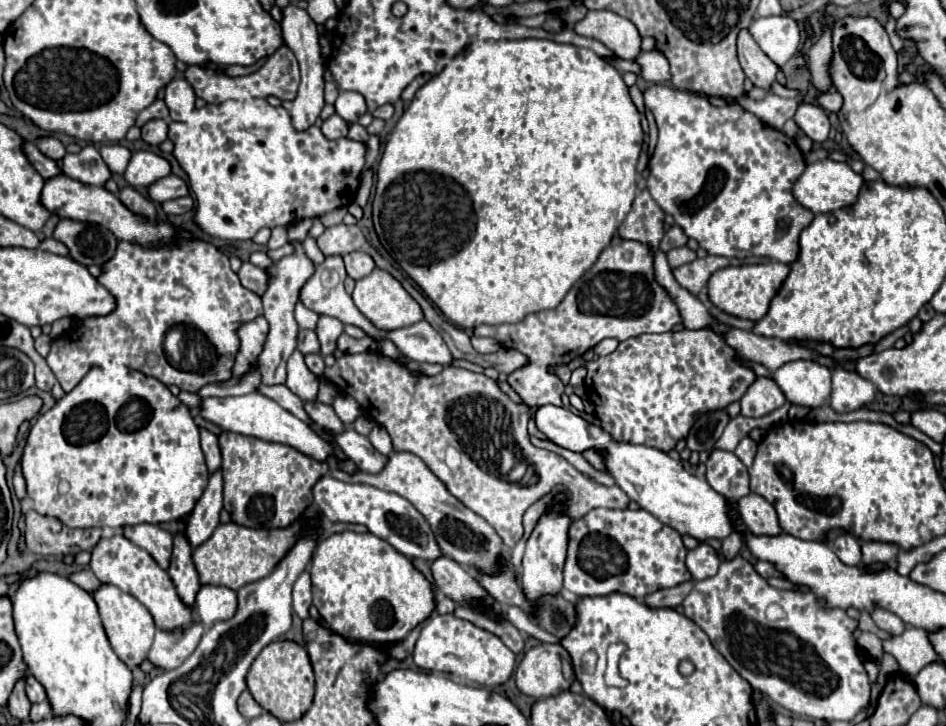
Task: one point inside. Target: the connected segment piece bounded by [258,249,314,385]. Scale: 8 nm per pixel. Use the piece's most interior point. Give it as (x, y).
(289, 275)

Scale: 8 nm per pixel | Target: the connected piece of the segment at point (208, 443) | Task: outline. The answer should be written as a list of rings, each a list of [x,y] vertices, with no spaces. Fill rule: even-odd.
[[[200,429],[200,443],[202,443],[202,451],[206,455],[206,465],[210,471],[220,469],[222,463],[222,453],[220,453],[220,445],[218,445],[218,437],[214,433],[210,433],[208,429]]]

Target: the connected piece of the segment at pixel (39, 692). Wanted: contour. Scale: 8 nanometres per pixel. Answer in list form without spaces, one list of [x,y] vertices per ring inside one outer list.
[[[28,675],[26,677],[26,695],[32,703],[40,703],[46,699],[46,689],[36,681],[36,677]]]

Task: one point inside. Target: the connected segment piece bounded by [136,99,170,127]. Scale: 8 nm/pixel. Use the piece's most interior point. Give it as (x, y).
(158, 110)

